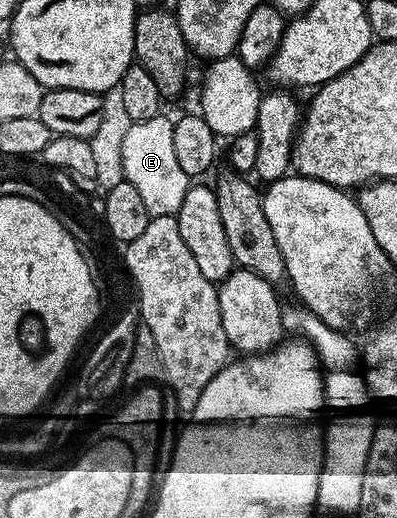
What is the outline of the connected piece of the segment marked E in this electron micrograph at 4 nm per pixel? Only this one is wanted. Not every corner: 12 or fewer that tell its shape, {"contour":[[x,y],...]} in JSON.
{"contour":[[173,122],[126,125],[124,181],[151,216],[176,215],[191,180],[179,168]]}

